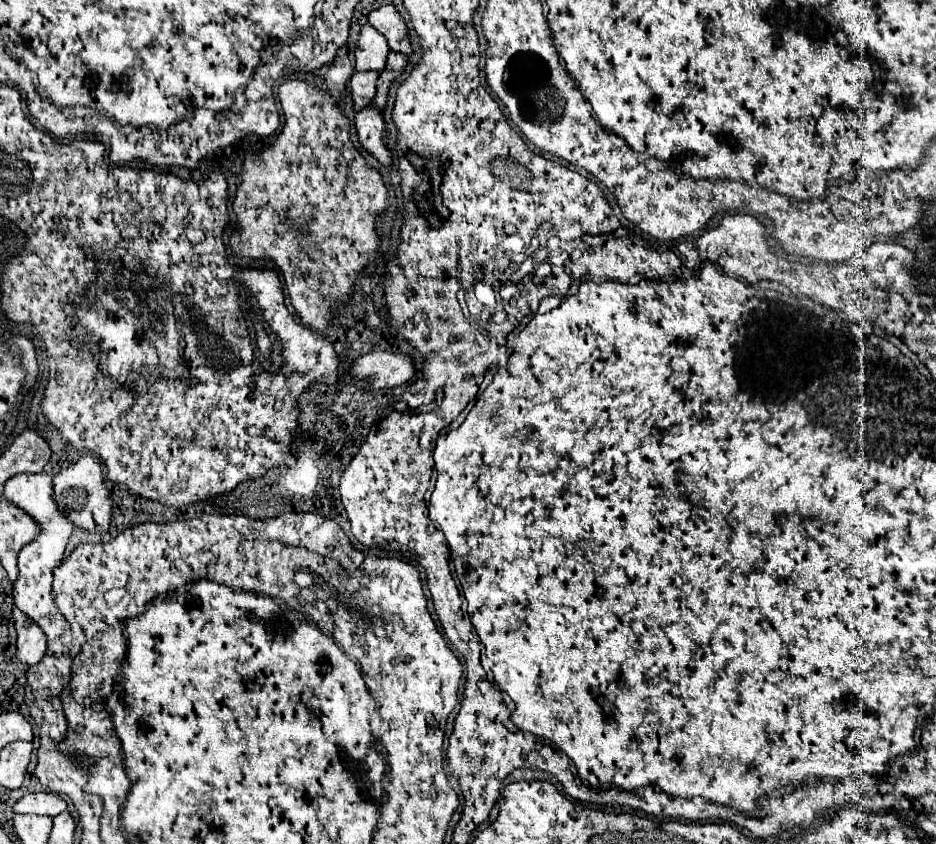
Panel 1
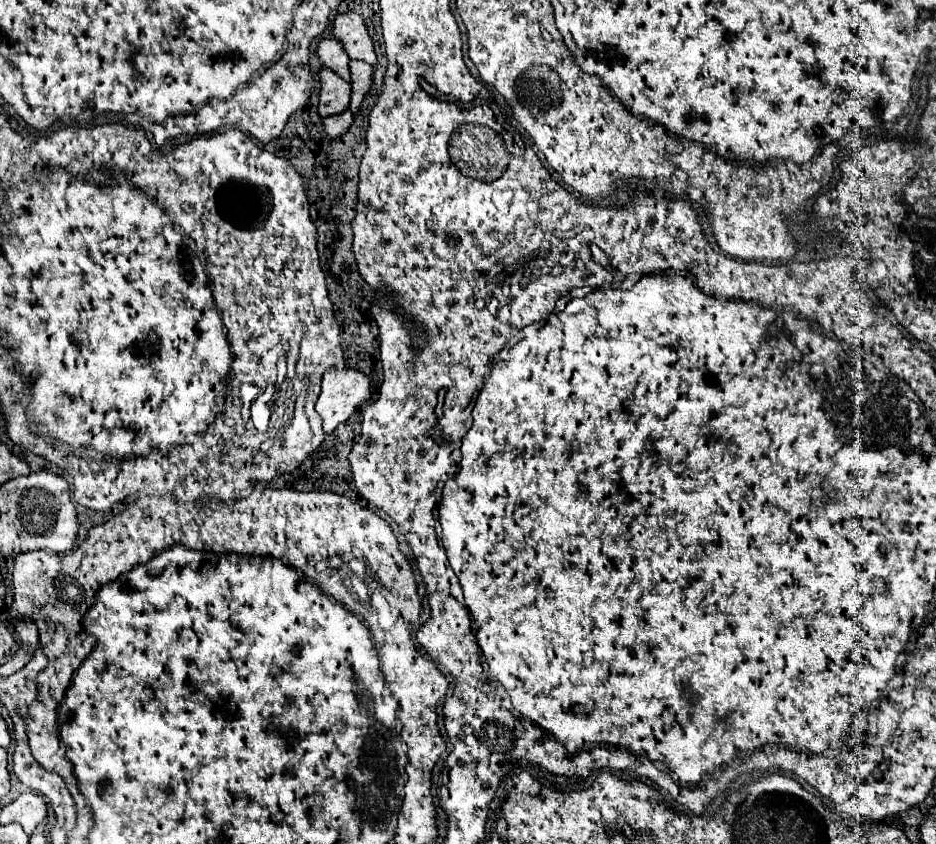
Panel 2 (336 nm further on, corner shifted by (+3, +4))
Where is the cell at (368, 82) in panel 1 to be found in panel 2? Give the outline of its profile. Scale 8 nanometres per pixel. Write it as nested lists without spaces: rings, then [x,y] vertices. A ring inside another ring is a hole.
[[[320,70],[320,100],[318,100],[318,114],[322,118],[340,114],[350,104],[350,82],[338,78],[332,70]]]

